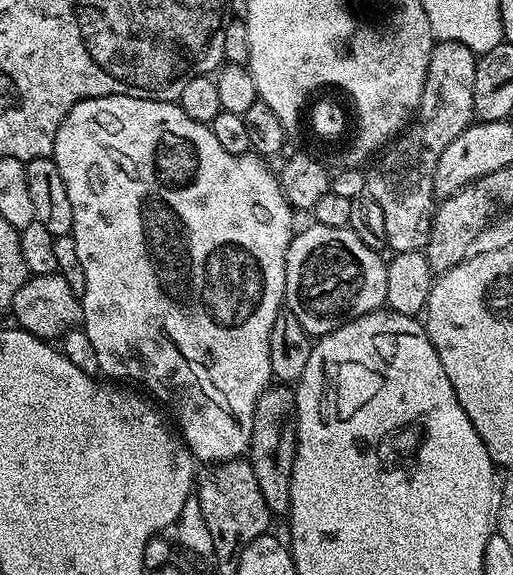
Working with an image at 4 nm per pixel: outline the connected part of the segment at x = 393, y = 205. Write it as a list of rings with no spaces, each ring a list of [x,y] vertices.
[[[437,41],[433,45],[420,107],[407,129],[375,159],[376,167],[367,171],[366,193],[374,196],[382,208],[389,251],[401,254],[423,250],[428,245],[432,215],[438,205],[432,192],[434,168],[450,140],[474,121],[472,89],[476,60],[477,55],[466,44]]]

